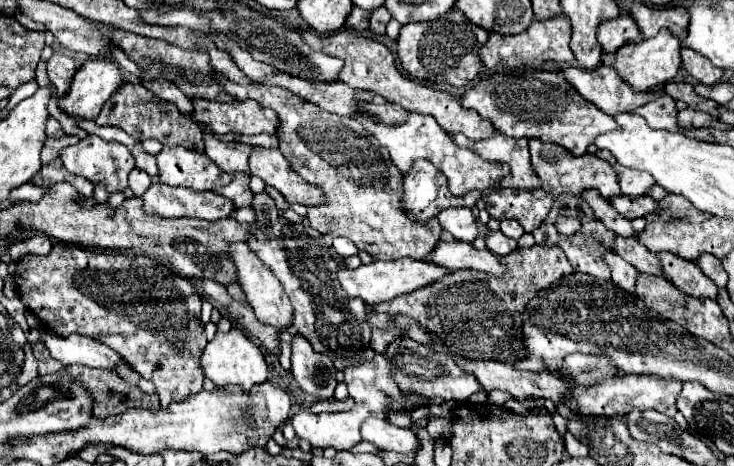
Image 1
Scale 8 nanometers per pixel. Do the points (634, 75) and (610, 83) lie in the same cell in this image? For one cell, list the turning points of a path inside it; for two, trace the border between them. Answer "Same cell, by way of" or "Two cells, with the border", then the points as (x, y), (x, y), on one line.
Two cells, with the border (613, 66), (619, 74), (620, 80), (629, 84), (634, 92), (640, 93), (653, 88), (662, 88)

